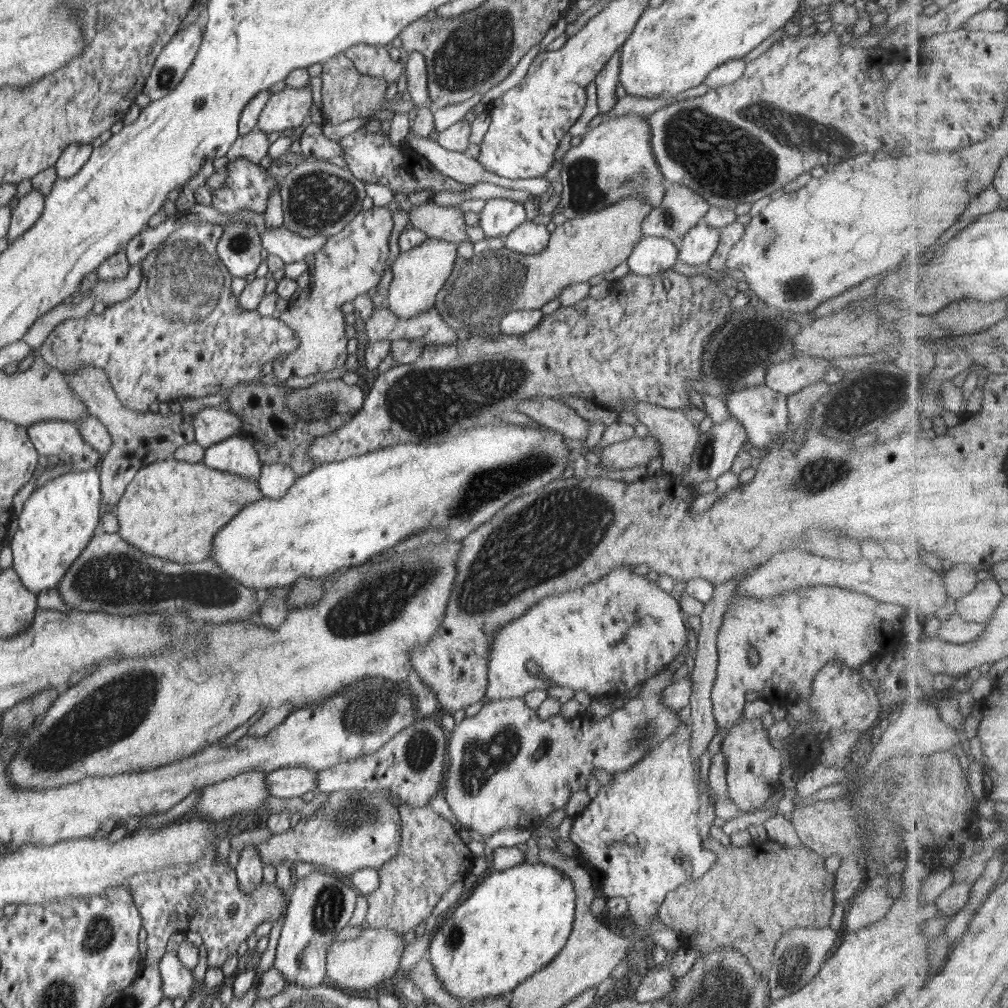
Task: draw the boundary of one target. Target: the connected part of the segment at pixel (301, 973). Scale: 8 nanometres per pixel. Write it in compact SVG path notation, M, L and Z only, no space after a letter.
M312 872L303 880L294 878L291 890L291 899L286 910L286 917L282 925L281 935L278 939L274 967L276 967L289 984L297 984L304 987L315 987L327 983L327 948L334 937L349 924L353 915L357 898L359 897L352 888L344 885L340 876Z

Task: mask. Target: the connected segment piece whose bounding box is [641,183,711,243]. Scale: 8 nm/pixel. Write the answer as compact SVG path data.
M673 183L661 203L642 221L642 235L667 238L677 243L693 226L702 222L711 205L697 192Z

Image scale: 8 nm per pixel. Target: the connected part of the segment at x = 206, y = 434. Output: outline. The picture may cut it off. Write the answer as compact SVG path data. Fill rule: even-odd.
M204 408L193 414L195 441L204 449L231 436L239 435L242 425L241 416L228 410Z

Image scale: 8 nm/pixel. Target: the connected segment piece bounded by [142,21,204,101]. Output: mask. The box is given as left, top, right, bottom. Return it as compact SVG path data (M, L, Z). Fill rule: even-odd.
M197 21L178 29L170 42L160 51L142 92L158 100L172 92L192 67L203 39L204 23Z

